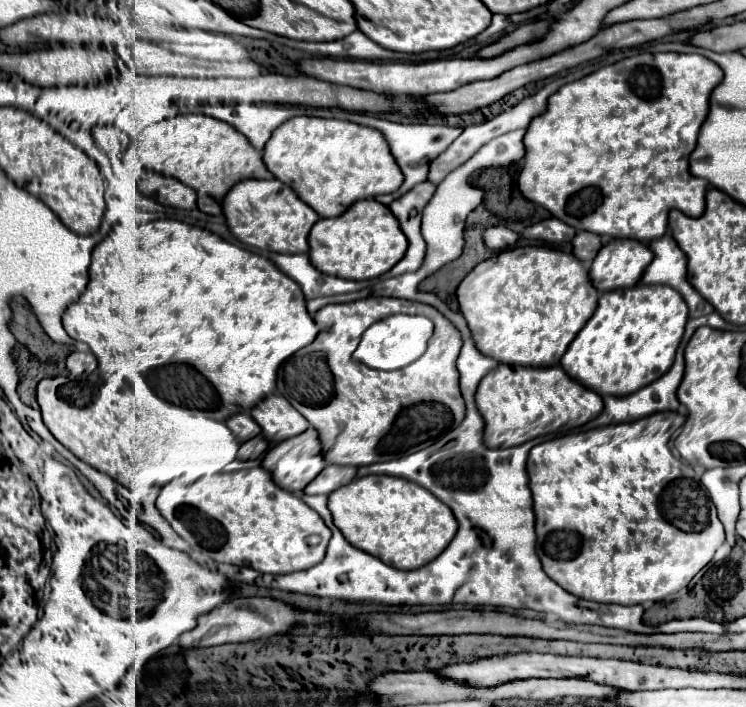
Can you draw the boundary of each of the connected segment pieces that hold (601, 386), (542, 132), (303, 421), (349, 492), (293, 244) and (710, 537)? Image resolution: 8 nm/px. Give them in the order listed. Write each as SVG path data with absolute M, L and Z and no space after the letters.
M637 284L627 290L603 292L595 314L569 344L561 360L563 370L601 396L633 394L671 368L687 318L687 302L671 286Z
M661 52L661 54L637 54L637 56L629 56L623 58L611 66L605 66L581 80L575 80L571 84L561 86L551 98L549 98L549 106L547 110L533 118L527 134L523 138L525 142L525 158L523 158L523 168L519 174L519 190L523 192L523 196L527 196L527 200L541 204L543 208L547 208L555 218L563 220L565 224L573 226L575 230L587 230L587 232L595 232L595 234L607 234L613 238L633 238L633 240L641 240L641 242L649 242L655 238L661 238L665 234L667 228L667 214L669 210L677 208L683 210L683 214L691 216L691 218L699 218L699 214L703 214L705 210L705 190L707 190L707 180L703 178L695 178L689 172L689 154L695 150L697 146L697 136L699 136L699 128L701 122L707 118L709 114L709 96L711 90L723 80L723 70L711 62L709 58L701 56L701 54L675 54L675 52Z
M271 394L263 398L251 410L251 416L263 428L263 436L271 444L279 444L309 428L307 418L303 418L281 394Z
M375 474L375 476L365 476L365 478L355 478L351 484L335 490L329 494L329 510L333 514L335 526L341 530L341 534L347 538L347 542L367 554L373 554L381 562L393 566L393 564L403 564L399 570L417 570L431 560L435 560L453 540L457 534L457 520L439 498L435 498L429 490L423 486L409 482L405 478L397 476L385 476L385 474Z
M243 180L235 184L223 198L223 214L231 232L247 246L281 254L307 252L307 234L319 220L315 210L307 206L289 186L279 180Z
M655 412L647 418L629 422L629 424L611 424L603 428L593 428L577 434L567 434L561 438L553 438L547 442L537 444L527 458L527 472L529 472L529 488L533 492L533 510L537 518L537 556L543 564L543 570L567 592L593 602L607 602L607 604L643 604L643 602L661 602L667 600L671 594L685 588L691 578L713 558L715 550L725 540L723 524L717 518L715 506L701 486L699 478L681 464L677 456L673 456L669 448L671 435L680 429L687 420L687 416L679 412Z

